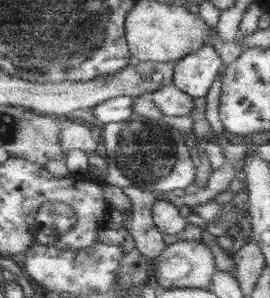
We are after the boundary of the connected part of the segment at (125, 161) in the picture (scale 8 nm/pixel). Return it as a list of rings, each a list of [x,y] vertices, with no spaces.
[[[134,114],[128,121],[107,123],[100,126],[102,129],[103,143],[105,144],[107,159],[111,159],[111,173],[113,167],[119,169],[123,176],[132,182],[132,186],[142,190],[175,191],[175,189],[187,189],[197,177],[196,156],[185,145],[185,134],[173,129],[165,121],[150,119]]]

